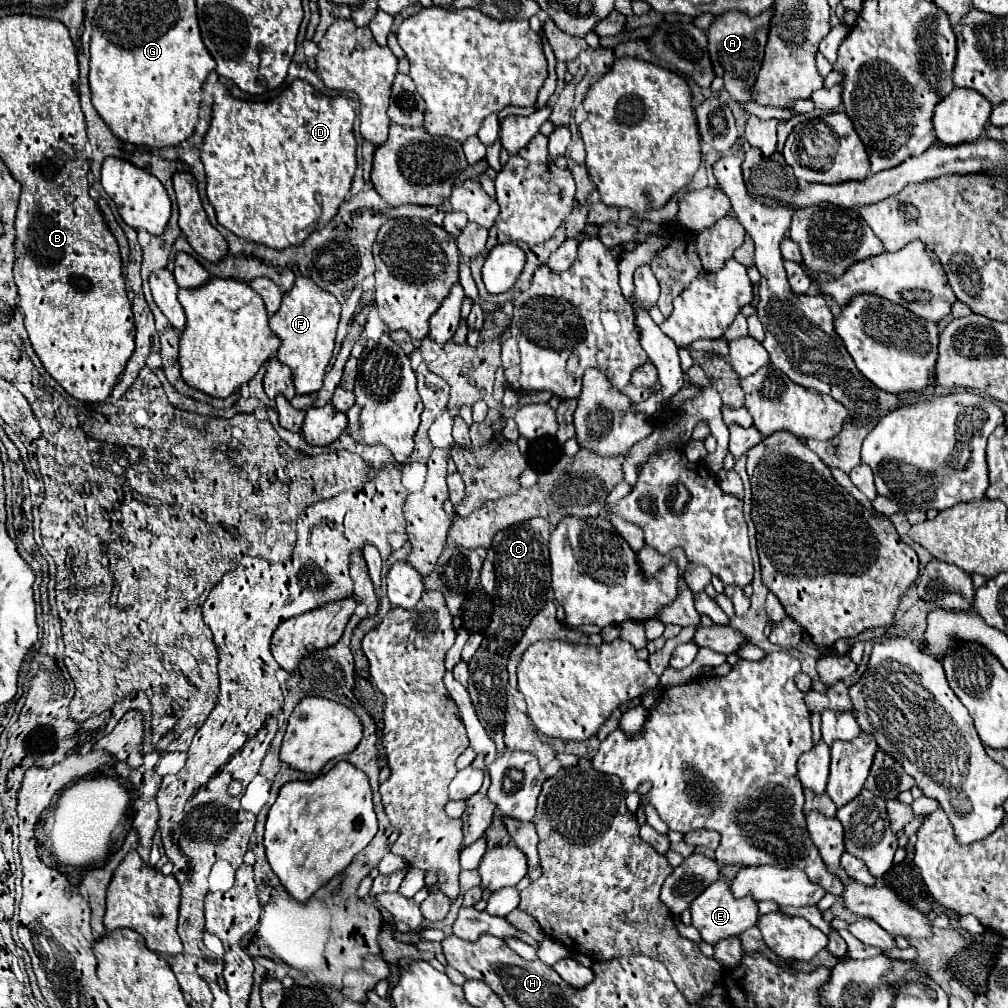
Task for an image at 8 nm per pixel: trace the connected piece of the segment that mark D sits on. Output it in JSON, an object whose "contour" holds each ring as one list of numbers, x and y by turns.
{"contour":[[295,79,279,97,271,99,271,101,243,101,243,99,235,99,231,95,219,99,213,105,213,119,211,119,211,127,215,127,215,131,209,127,205,139,203,139,203,147,201,147,201,161,205,165,205,173,207,173,207,197,211,201,211,205,215,207,217,219,223,227,227,227,229,231,233,231,237,237,243,237,247,241,255,241,273,249,285,249,291,245,301,245,315,229,323,229,335,215,339,205,345,201,345,195,351,189,351,181,357,169,357,141,353,135,353,121,355,121,355,109,353,109,353,99,343,97,343,95,323,95,319,91,315,91,315,87,303,79]]}

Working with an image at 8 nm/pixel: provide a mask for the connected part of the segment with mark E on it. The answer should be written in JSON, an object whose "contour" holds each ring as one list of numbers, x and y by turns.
{"contour":[[719,879,715,885,709,885,693,903,691,903,691,925,701,933,701,939,715,945,725,937,741,935,749,927,757,925,757,901,751,901,751,897,735,899,729,893,729,881]]}

